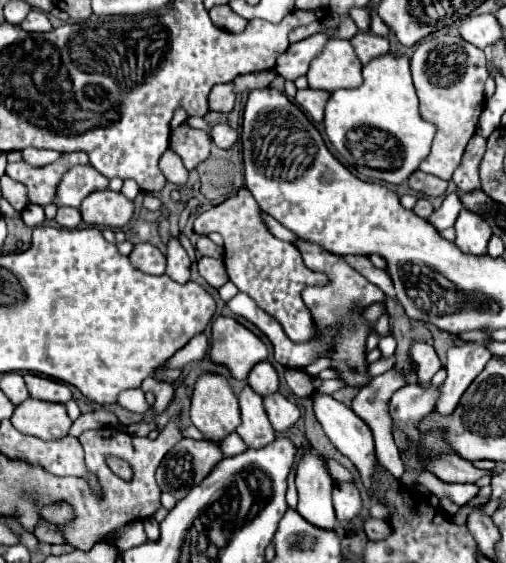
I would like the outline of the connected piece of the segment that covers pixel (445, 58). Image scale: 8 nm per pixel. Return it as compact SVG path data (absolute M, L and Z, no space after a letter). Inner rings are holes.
M457 34L425 38L413 52L411 72L419 96L419 114L423 120L431 122L437 128L429 156L419 164L421 172L451 180L455 168L459 166L463 150L475 134L475 126L485 102L483 84L489 74L483 62L483 50L471 46Z

